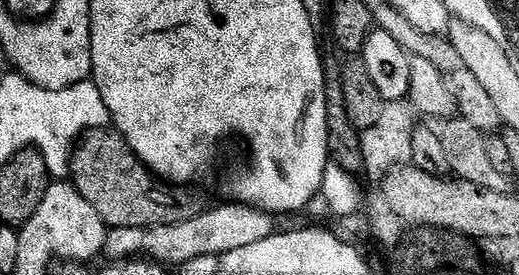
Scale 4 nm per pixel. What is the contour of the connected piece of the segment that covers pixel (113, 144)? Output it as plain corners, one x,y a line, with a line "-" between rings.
114,129
88,131
78,140
70,157
69,178
110,229
172,225
204,209
204,203
189,195
189,190
159,179

